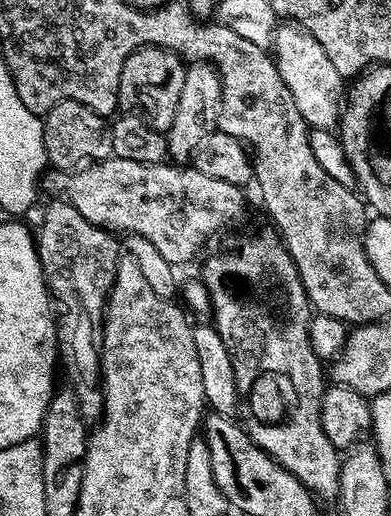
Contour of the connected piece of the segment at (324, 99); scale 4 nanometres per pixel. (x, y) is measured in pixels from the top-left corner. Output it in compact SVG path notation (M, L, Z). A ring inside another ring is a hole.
M295 24L282 25L274 33L274 60L286 87L290 87L290 95L294 95L294 103L298 103L298 111L302 111L302 119L312 129L335 130L346 97L345 78L341 77L334 63L330 63L330 55L322 51L318 39L301 31Z

